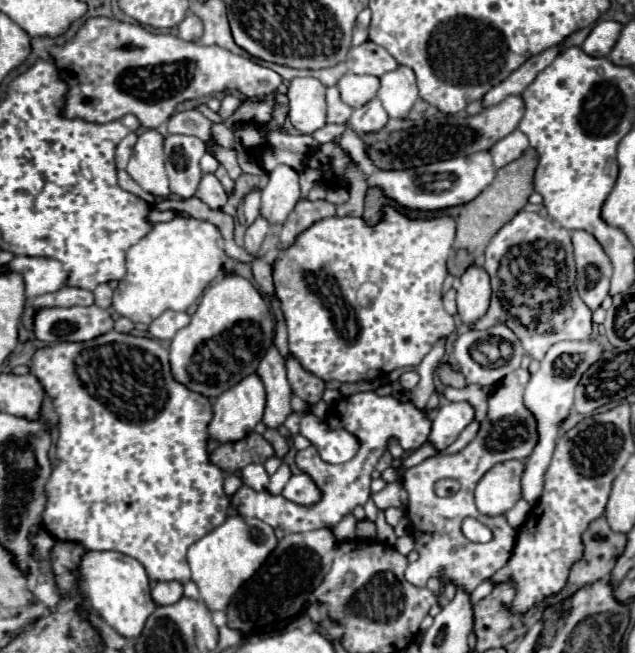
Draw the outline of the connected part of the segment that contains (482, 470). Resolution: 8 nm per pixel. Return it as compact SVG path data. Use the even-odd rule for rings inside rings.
M518 368L510 372L490 394L488 398L488 418L480 424L478 436L460 452L452 456L440 456L440 458L428 458L426 462L412 466L404 472L402 486L408 492L408 508L406 516L412 522L412 540L414 550L418 552L418 560L408 564L406 568L406 580L414 586L426 586L430 578L438 578L444 582L452 582L466 592L472 592L478 584L488 580L496 570L500 570L506 560L510 558L510 550L516 540L516 530L506 524L504 516L484 516L478 512L474 504L474 488L478 480L498 462L504 460L524 460L530 456L532 448L538 442L536 432L536 420L522 404L522 394L526 388L526 382L530 378L530 372L524 368ZM440 478L452 478L460 482L460 490L448 498L440 498L434 494L434 482ZM470 516L480 520L484 526L488 526L494 534L494 538L486 544L470 542L460 526L462 520Z

